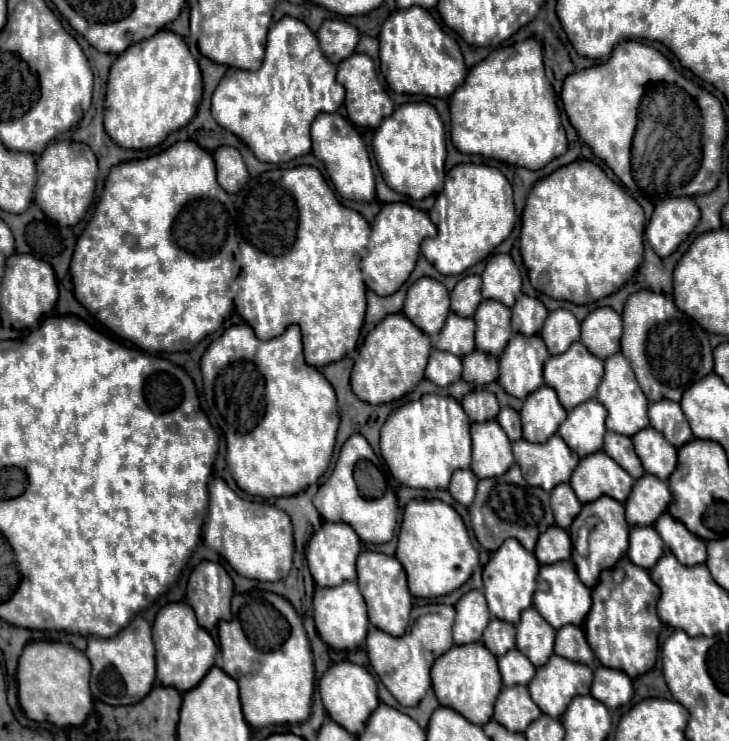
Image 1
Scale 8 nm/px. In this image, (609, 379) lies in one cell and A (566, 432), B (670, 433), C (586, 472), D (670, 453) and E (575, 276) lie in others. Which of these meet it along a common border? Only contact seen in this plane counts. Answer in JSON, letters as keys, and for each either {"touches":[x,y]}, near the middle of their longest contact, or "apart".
{"A":{"touches":[606,411]},"B":{"touches":[647,414]},"C":"apart","D":{"touches":[640,430]},"E":"apart"}

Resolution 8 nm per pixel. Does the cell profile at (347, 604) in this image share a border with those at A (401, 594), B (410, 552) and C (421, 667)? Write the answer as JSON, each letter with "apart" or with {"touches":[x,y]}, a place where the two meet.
{"A":{"touches":[364,601]},"B":"apart","C":{"touches":[366,636]}}

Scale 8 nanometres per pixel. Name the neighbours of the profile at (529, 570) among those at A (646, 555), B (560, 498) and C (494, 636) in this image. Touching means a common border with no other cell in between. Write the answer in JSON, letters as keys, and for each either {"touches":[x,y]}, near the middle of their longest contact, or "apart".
{"A":"apart","B":"apart","C":{"touches":[503,621]}}

